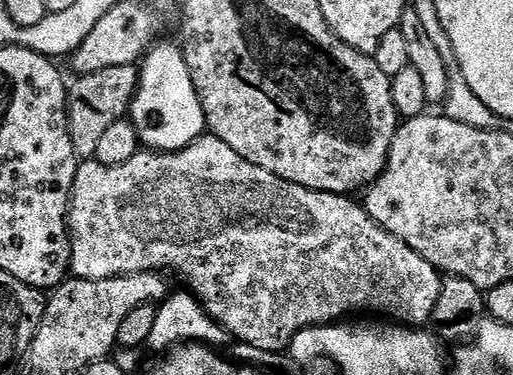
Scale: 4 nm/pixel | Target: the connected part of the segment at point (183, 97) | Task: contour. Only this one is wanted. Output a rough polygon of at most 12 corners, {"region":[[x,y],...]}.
{"region":[[178,43],[143,57],[129,119],[157,152],[207,132]]}

